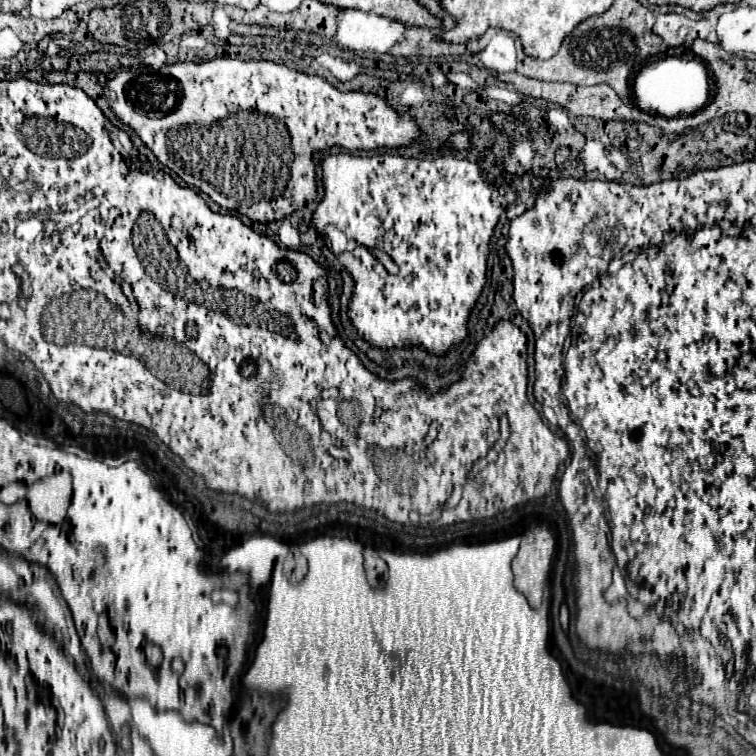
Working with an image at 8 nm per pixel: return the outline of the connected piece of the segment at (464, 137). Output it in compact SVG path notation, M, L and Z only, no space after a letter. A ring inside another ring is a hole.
M461 130L449 136L451 148L453 150L469 150L471 148L471 132L469 130Z

